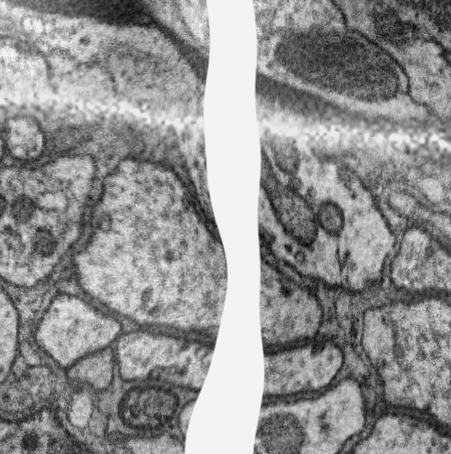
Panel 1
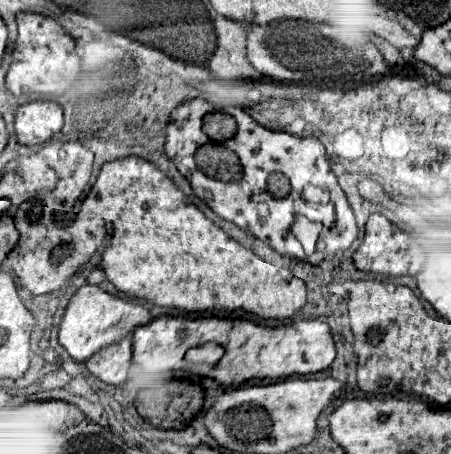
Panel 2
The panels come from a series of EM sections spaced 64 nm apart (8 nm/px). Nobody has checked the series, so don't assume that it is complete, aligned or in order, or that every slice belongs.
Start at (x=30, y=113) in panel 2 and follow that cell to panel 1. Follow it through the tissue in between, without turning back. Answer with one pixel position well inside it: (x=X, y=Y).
(x=23, y=137)

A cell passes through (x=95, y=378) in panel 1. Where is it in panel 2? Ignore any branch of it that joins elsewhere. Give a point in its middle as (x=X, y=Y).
(x=113, y=364)

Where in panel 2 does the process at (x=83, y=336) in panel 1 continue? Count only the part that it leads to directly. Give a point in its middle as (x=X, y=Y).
(x=93, y=321)

